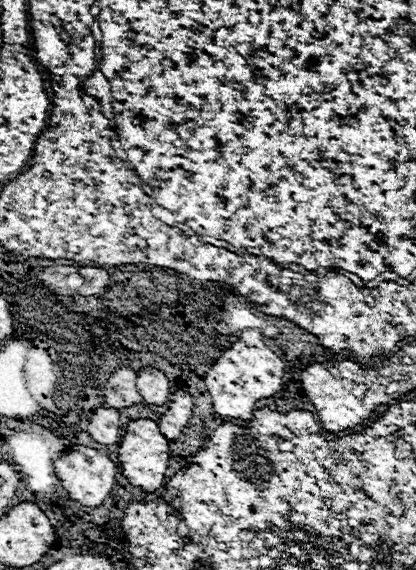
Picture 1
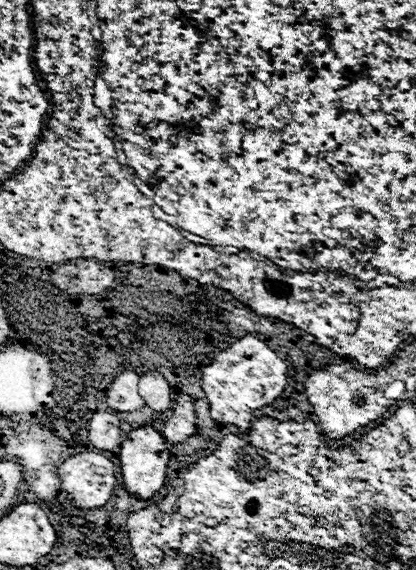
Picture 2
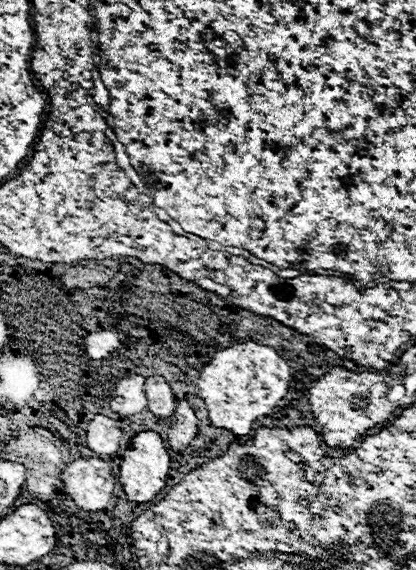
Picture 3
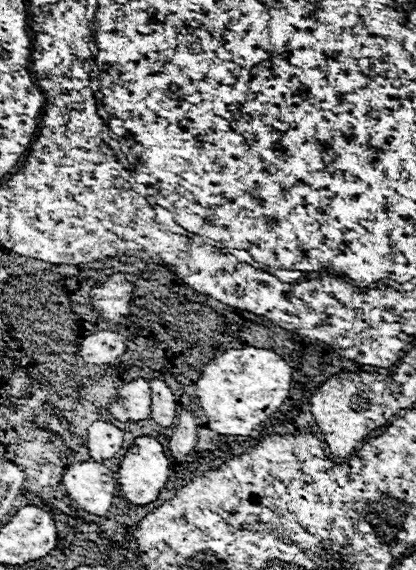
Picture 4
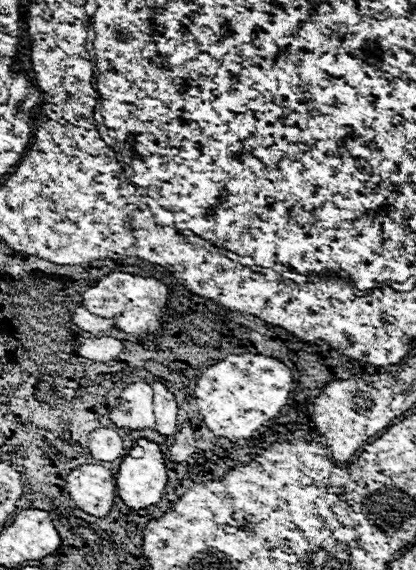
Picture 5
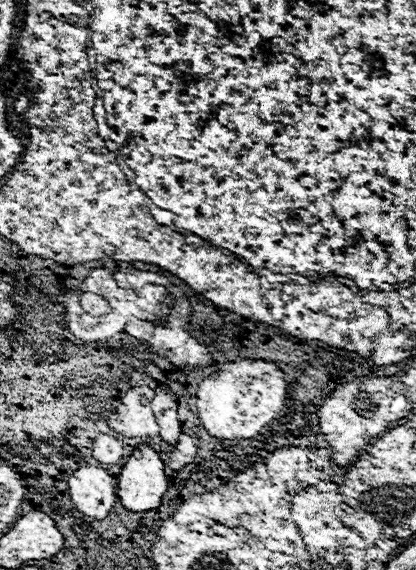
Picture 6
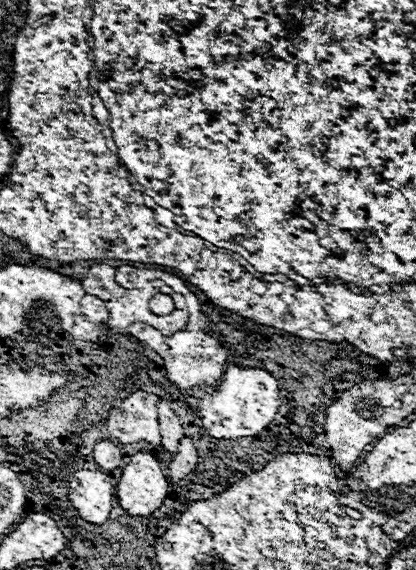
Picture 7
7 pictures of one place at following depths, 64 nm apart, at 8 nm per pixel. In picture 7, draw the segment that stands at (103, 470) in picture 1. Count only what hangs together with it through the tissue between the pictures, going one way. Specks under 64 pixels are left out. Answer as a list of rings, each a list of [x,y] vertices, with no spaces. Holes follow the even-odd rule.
[[[80,470],[70,478],[70,502],[78,510],[80,518],[102,526],[112,510],[116,488],[108,474],[96,470]]]

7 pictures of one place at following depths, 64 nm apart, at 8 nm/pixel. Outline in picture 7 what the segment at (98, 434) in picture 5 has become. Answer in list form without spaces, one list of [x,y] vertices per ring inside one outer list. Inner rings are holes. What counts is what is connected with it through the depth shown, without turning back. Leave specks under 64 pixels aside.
[[[108,440],[106,442],[98,442],[94,446],[94,460],[108,474],[118,470],[122,466],[122,454],[120,454],[118,444],[108,442]]]

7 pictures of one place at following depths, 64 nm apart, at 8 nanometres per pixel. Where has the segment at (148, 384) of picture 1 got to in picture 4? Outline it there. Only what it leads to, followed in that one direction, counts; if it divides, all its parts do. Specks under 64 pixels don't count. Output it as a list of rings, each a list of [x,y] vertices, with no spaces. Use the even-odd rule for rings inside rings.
[[[158,378],[150,380],[150,388],[152,388],[152,418],[162,428],[172,428],[176,422],[176,410],[178,410],[172,390],[164,380],[158,380]]]

